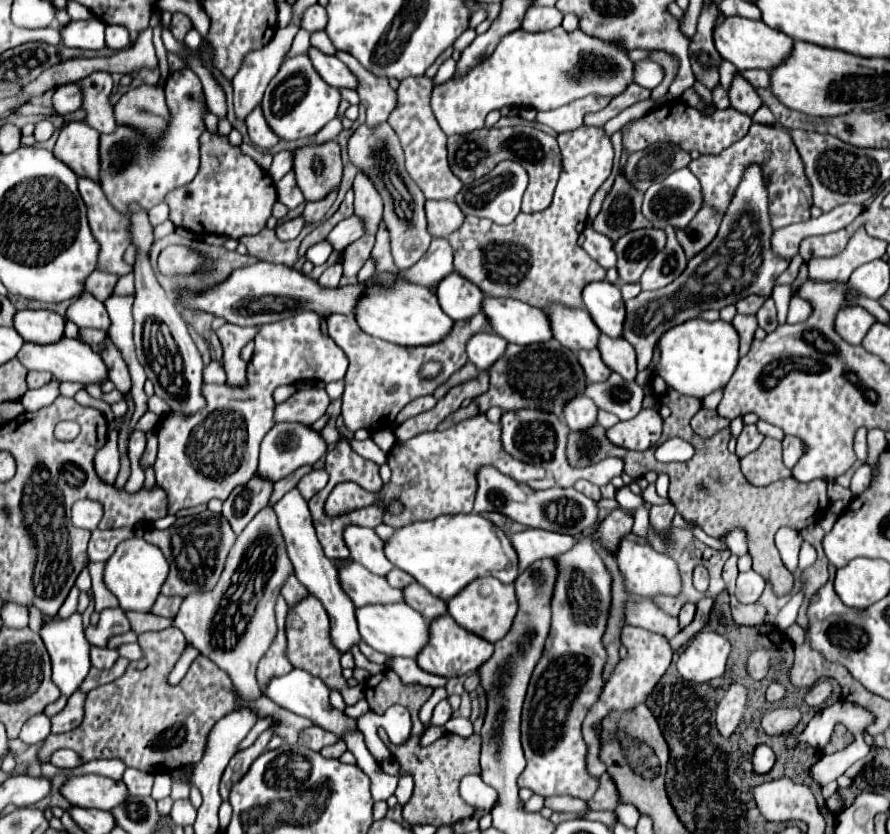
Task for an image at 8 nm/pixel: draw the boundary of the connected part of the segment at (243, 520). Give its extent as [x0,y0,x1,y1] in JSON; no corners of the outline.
[222,473,274,535]

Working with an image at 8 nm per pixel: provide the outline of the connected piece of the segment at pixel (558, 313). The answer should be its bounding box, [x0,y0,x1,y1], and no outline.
[546,305,602,349]

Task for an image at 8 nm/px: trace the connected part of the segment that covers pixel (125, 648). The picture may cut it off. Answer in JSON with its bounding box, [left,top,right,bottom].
[116,643,142,661]

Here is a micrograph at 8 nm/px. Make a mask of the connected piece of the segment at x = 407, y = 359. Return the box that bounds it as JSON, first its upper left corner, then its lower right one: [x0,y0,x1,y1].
[326,313,494,431]

